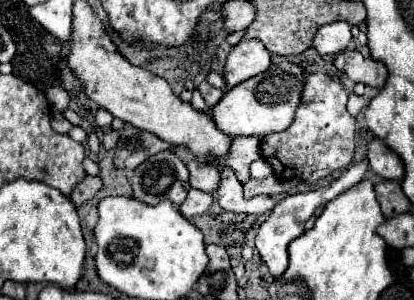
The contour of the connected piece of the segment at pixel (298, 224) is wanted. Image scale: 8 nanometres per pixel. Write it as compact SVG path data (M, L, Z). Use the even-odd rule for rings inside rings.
M364 159L364 161L360 161L360 163L350 165L350 167L348 167L338 179L334 179L334 181L330 181L330 183L326 183L326 185L318 185L316 189L306 191L306 193L286 195L282 201L276 203L276 207L270 211L268 219L260 225L258 235L256 235L256 249L258 249L262 261L266 263L266 267L270 269L270 275L272 275L274 279L278 279L278 277L286 271L286 267L288 267L288 243L304 233L304 223L314 215L316 207L332 201L332 199L334 199L336 195L340 195L342 191L346 191L346 189L350 189L352 185L360 183L360 181L364 179L368 167L370 167L370 163L366 163L366 159Z

